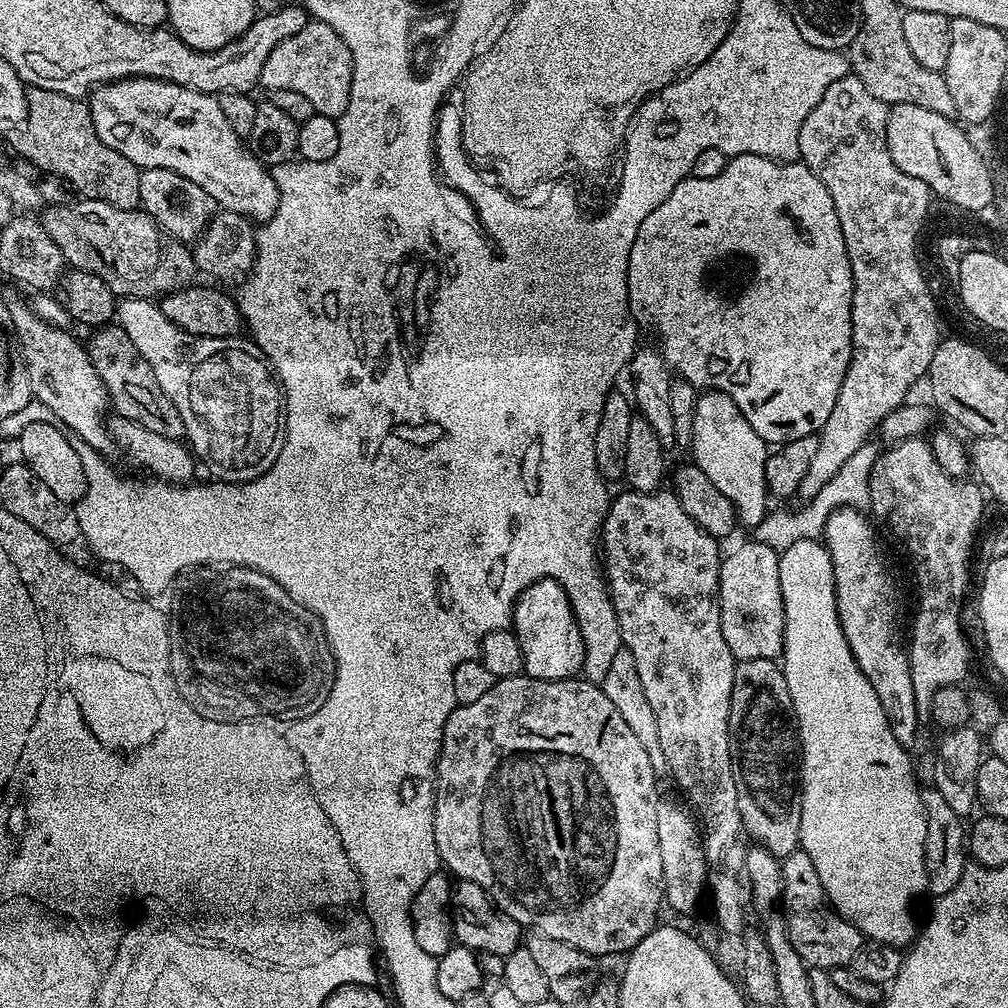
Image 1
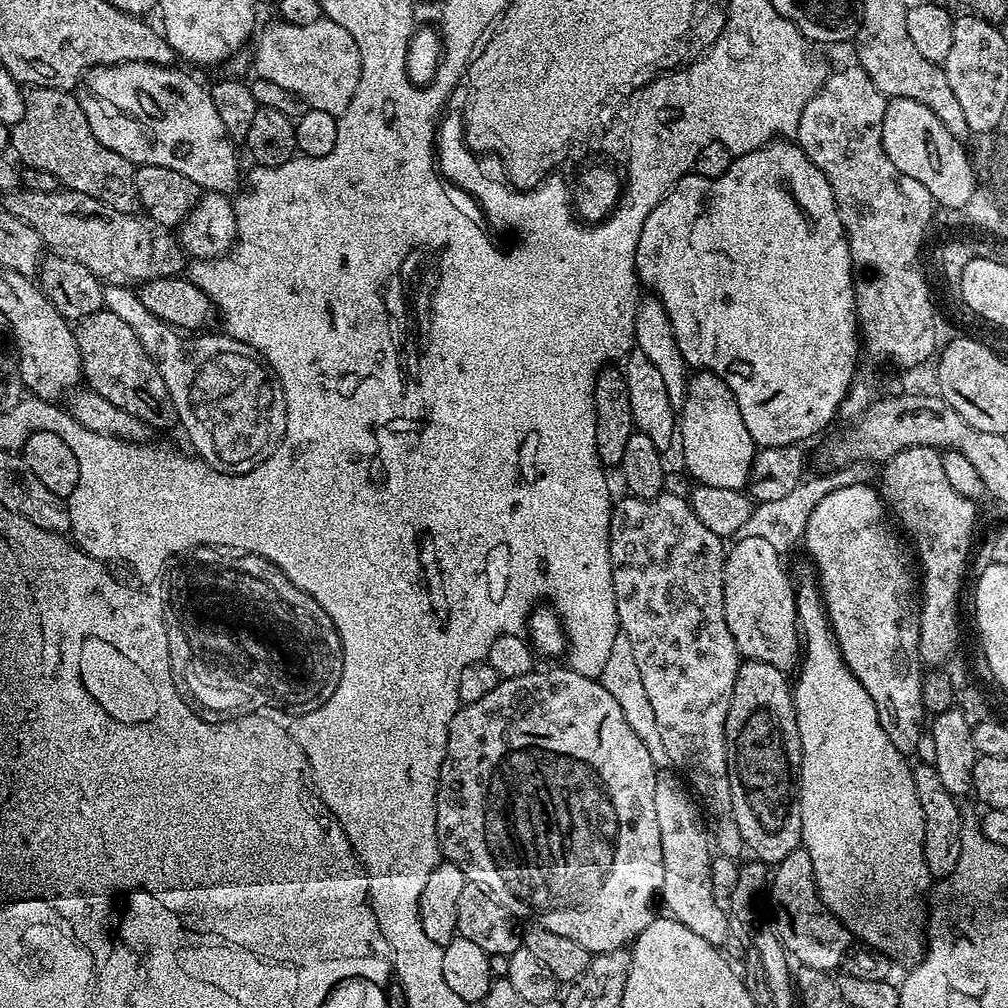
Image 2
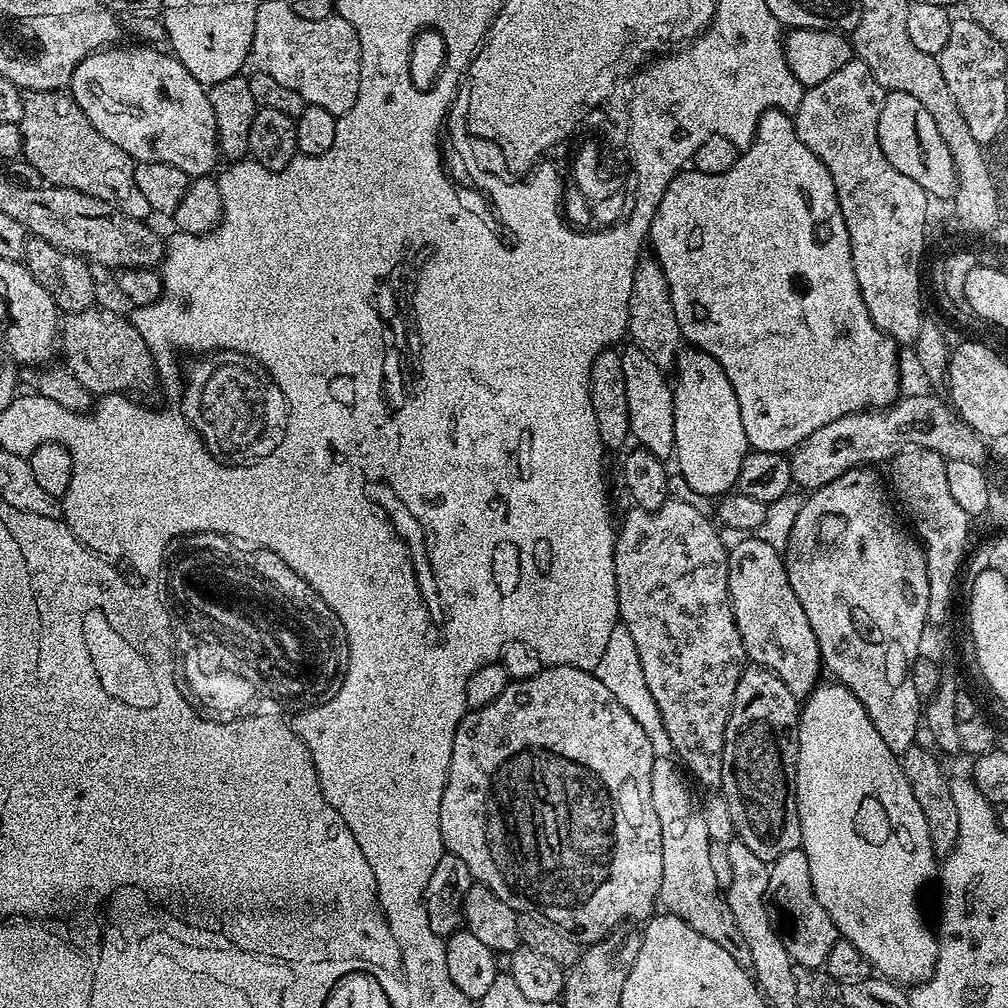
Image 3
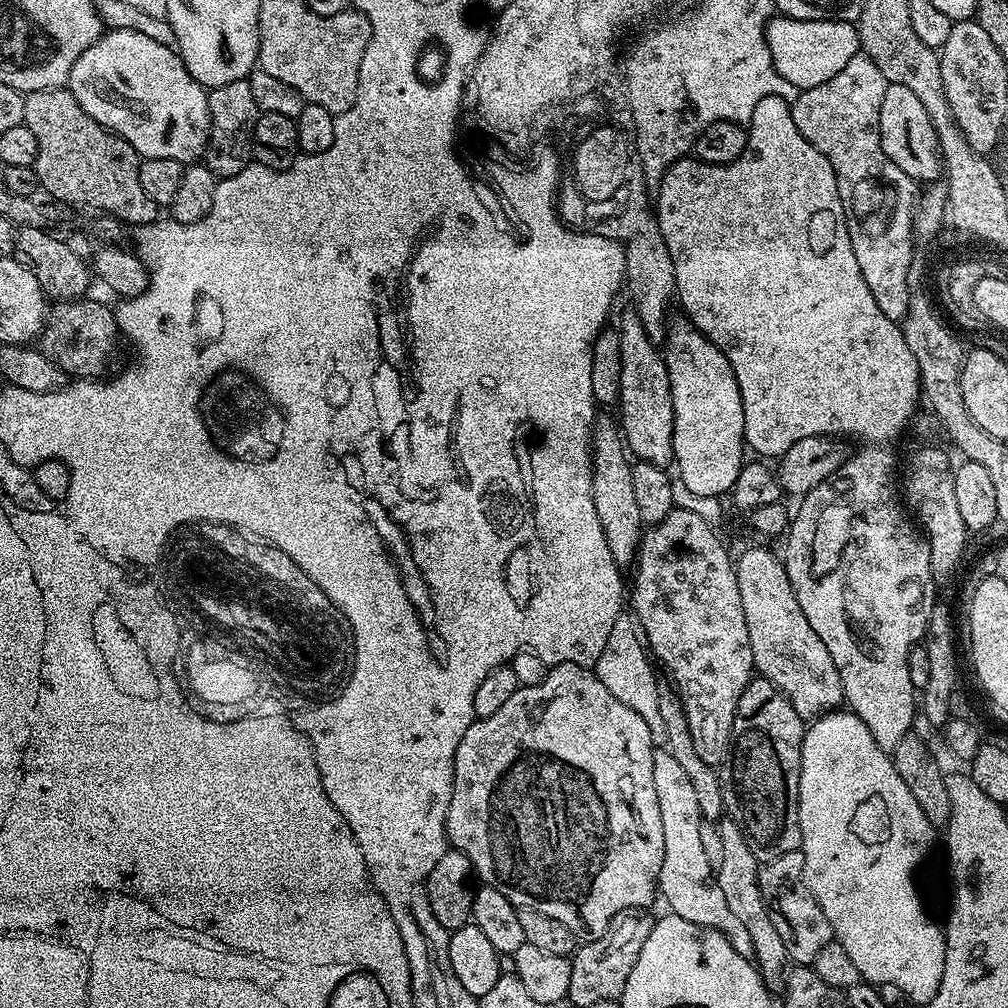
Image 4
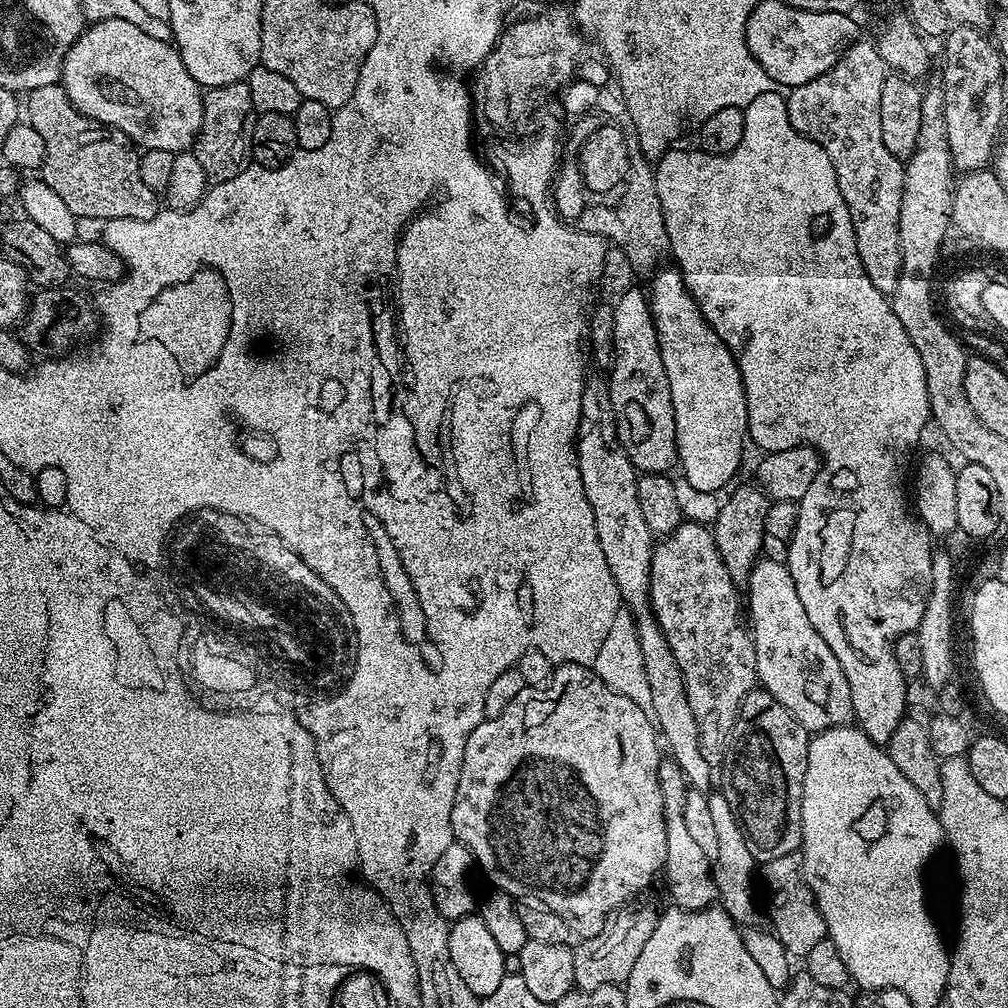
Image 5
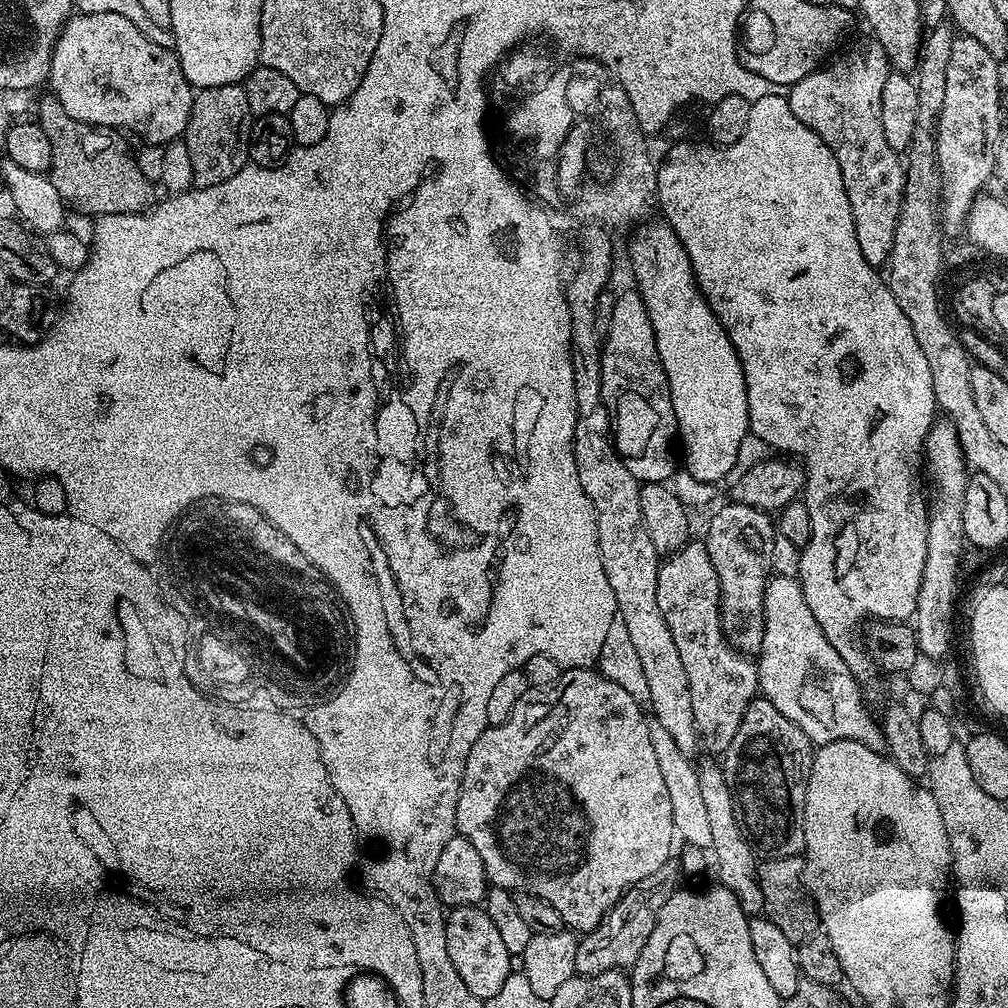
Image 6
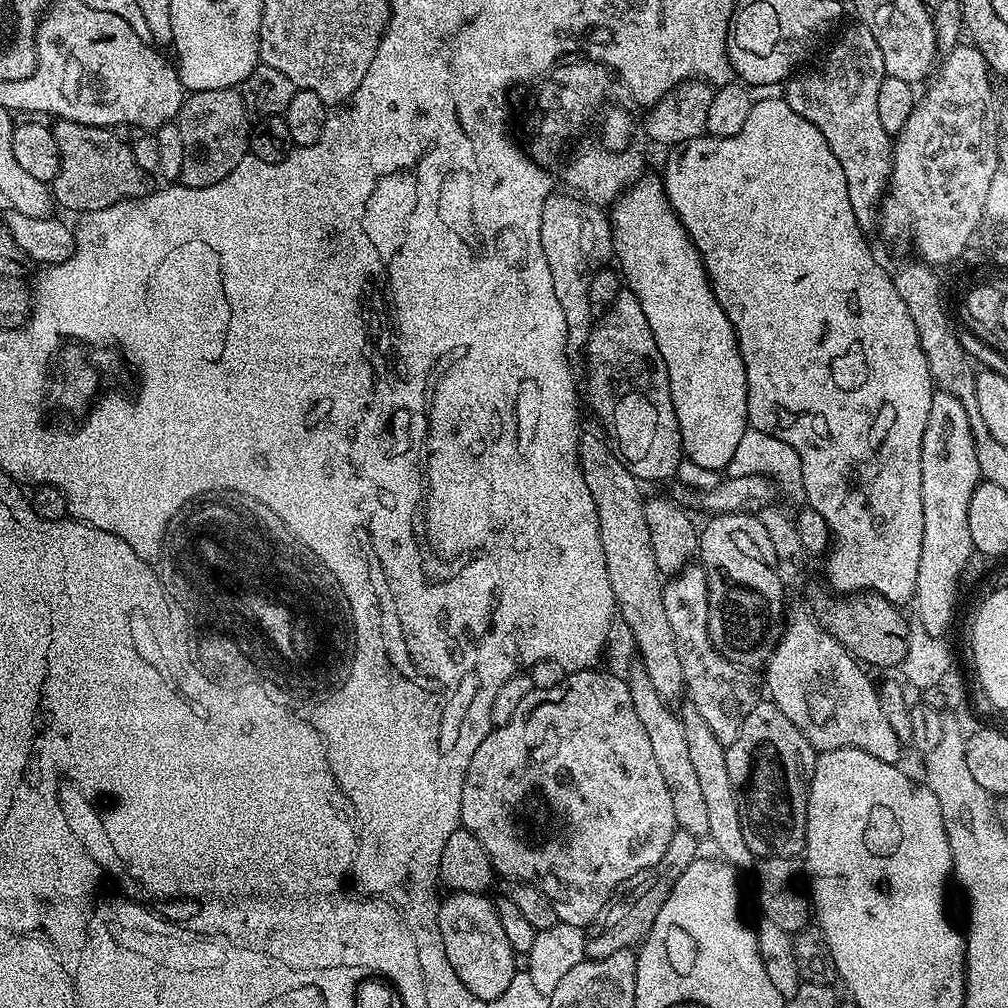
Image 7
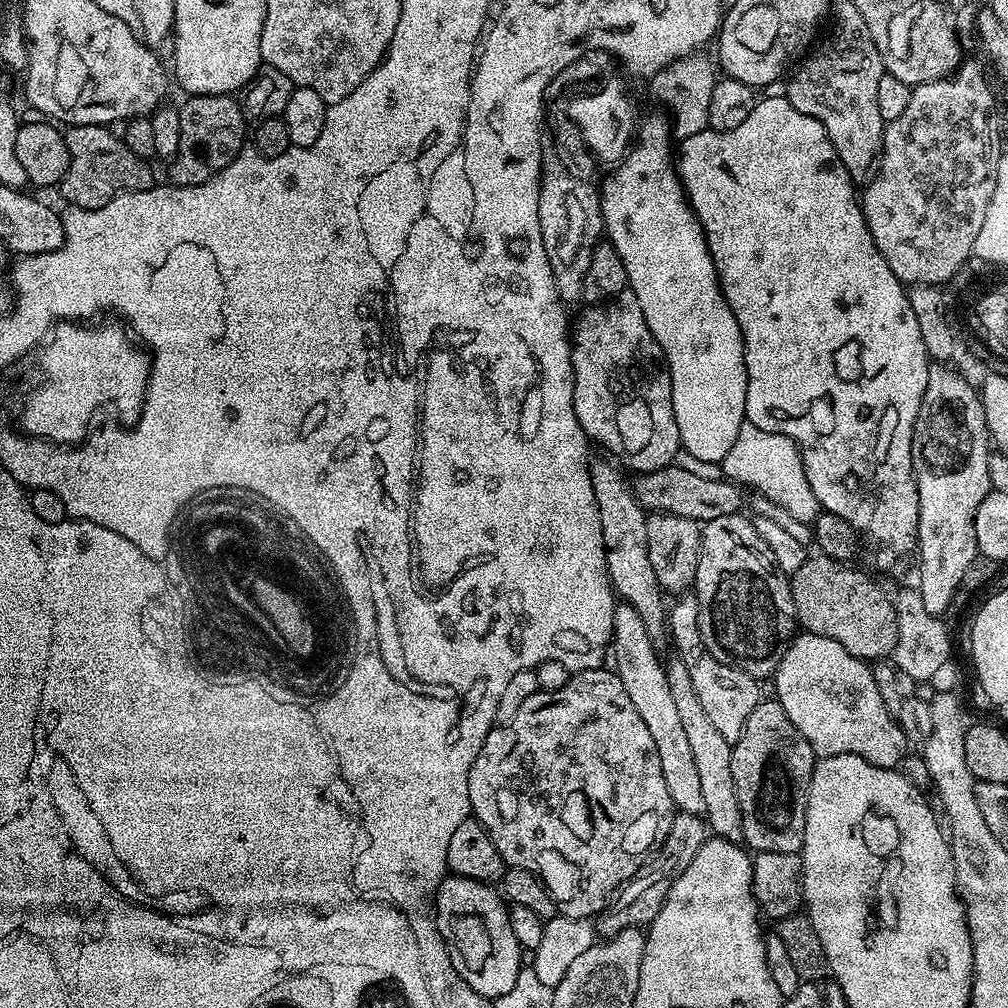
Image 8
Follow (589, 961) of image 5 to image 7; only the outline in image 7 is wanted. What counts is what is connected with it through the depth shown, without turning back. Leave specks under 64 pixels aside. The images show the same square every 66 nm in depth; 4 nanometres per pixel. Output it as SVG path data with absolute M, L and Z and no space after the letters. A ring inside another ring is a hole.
M677 827L675 834L670 838L670 846L666 846L666 854L662 854L662 858L658 858L654 866L632 877L618 898L609 903L598 921L598 926L587 929L584 937L585 957L590 960L606 958L623 948L631 949L639 945L644 937L650 934L650 926L654 926L654 918L658 918L658 910L662 910L662 902L666 902L674 882L678 882L686 866L690 866L698 859L699 852L696 851L699 850L700 844L701 841L697 836L682 827Z

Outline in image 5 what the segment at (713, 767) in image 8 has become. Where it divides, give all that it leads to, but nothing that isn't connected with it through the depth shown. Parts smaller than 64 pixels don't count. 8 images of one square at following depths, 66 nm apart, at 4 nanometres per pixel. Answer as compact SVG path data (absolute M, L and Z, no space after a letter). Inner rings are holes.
M716 790L708 796L712 825L718 837L718 858L711 861L713 880L717 886L719 903L740 926L756 926L762 920L762 900L758 895L758 862L750 854L748 839L740 829L738 818L724 797L723 791Z

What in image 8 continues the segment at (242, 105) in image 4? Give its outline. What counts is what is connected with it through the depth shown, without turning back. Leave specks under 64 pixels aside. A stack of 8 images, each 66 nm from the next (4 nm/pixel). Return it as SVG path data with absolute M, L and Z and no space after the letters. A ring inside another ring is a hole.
M200 95L187 97L184 104L179 105L179 122L181 123L181 141L178 154L171 159L169 180L175 187L185 188L190 185L205 184L212 176L225 168L245 145L244 123L246 117L239 101L231 95Z

